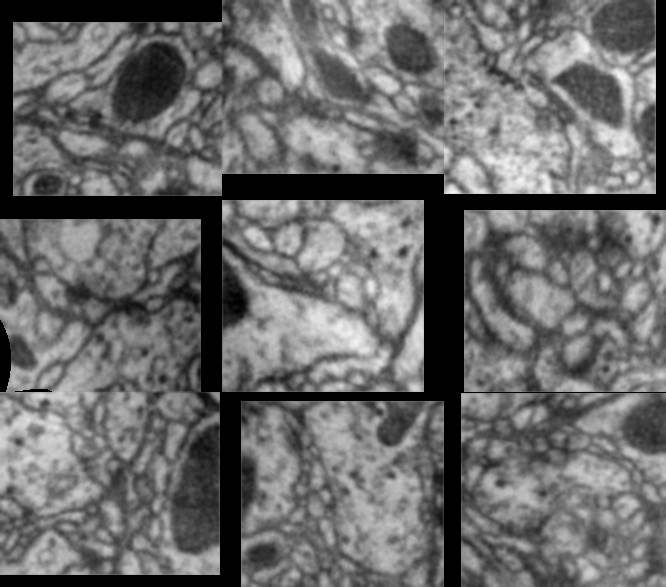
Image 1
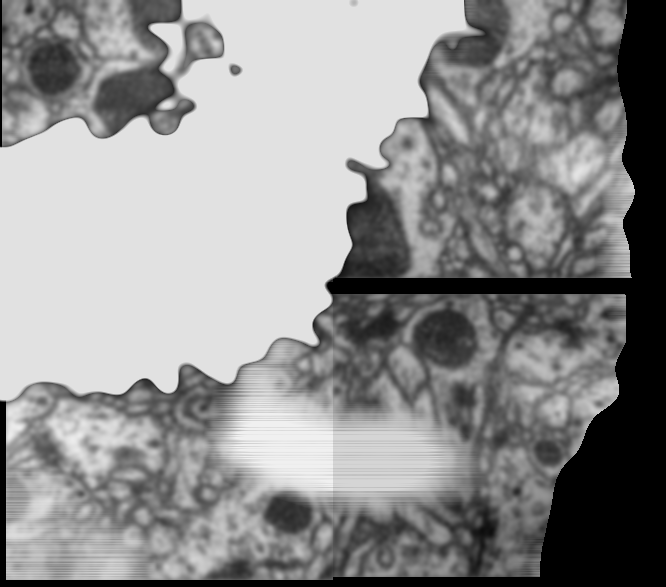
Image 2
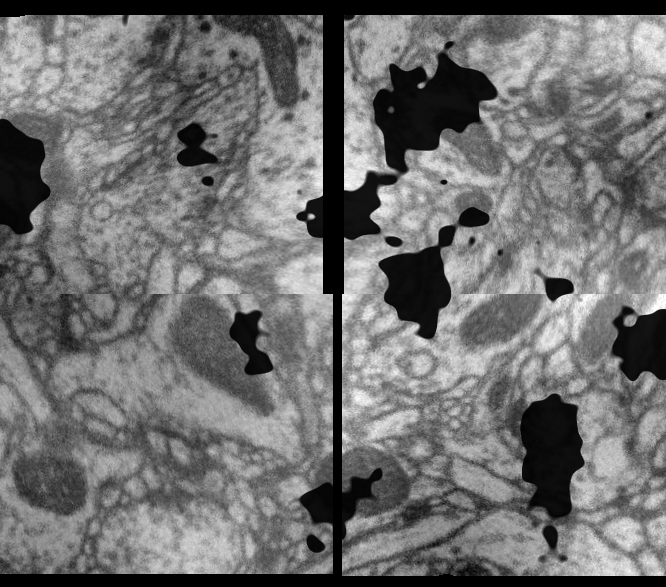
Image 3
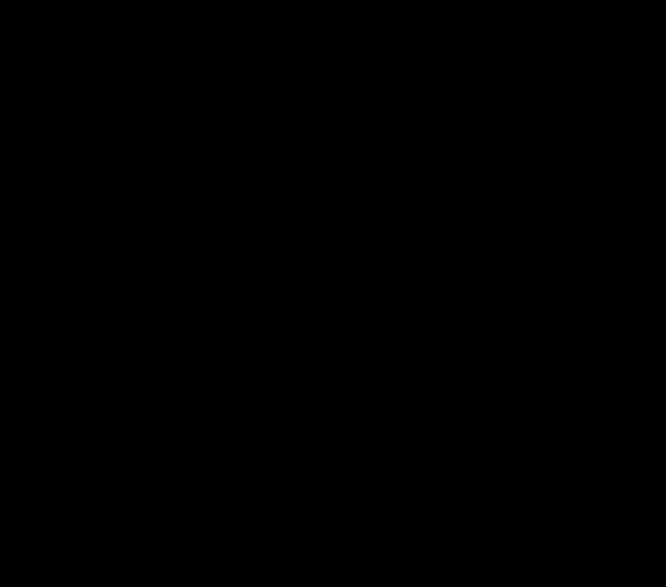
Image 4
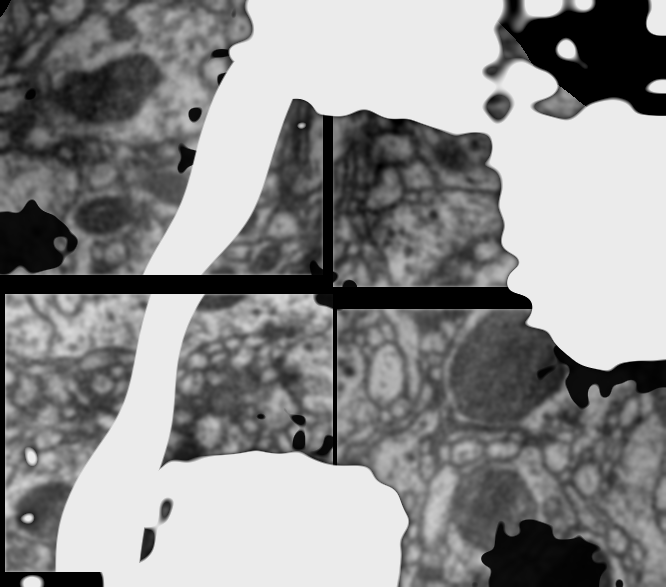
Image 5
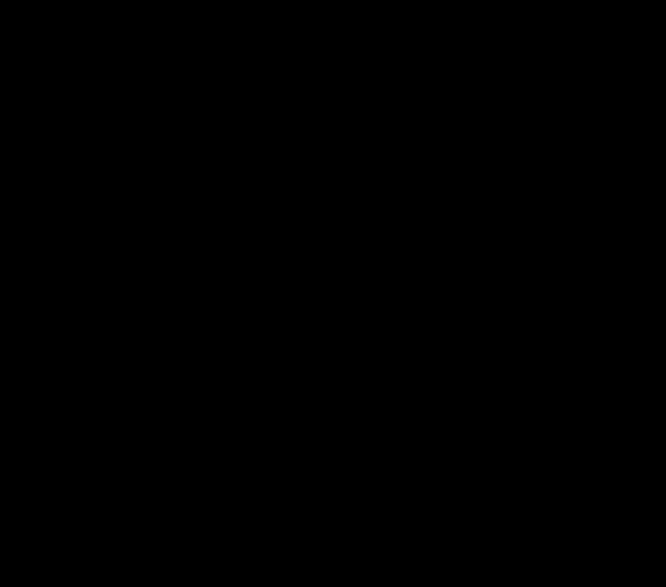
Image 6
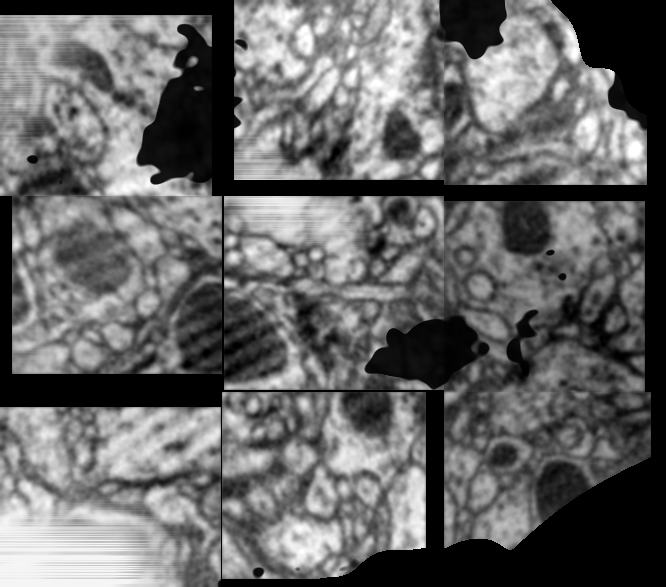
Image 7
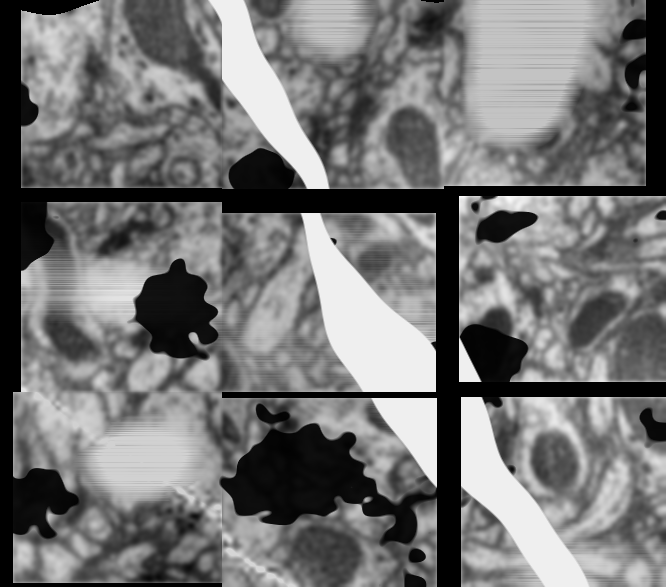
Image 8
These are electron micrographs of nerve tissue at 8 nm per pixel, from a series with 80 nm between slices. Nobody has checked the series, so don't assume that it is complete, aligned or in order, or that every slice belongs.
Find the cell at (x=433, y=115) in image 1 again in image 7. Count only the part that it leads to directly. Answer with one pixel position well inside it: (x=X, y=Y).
(x=400, y=208)

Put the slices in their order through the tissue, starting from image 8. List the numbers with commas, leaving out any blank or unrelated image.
8, 3, 1, 2, 7, 5

